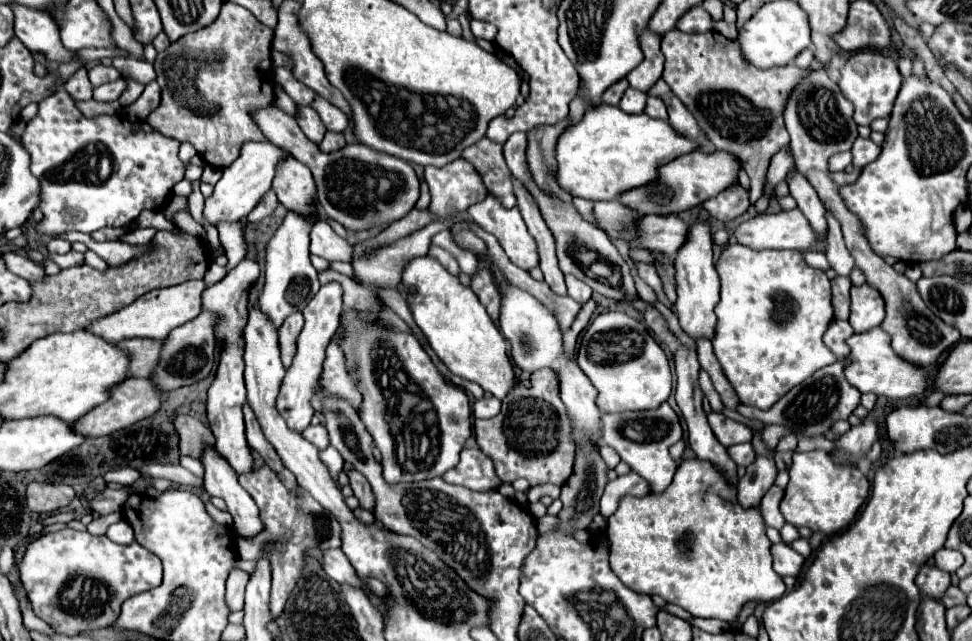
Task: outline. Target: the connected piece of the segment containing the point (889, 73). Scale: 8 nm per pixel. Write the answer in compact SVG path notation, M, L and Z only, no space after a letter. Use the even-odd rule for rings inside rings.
M864 50L864 52L852 54L848 58L848 62L844 64L844 68L840 70L840 80L838 80L838 86L844 94L844 98L850 100L854 106L854 122L858 126L870 126L870 122L874 118L890 116L894 98L900 90L900 84L902 84L902 76L898 72L896 62L890 56L884 56L874 50Z

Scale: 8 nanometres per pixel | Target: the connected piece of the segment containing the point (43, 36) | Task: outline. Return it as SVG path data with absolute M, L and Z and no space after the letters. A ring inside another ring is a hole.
M12 2L10 8L14 12L14 34L30 52L42 52L48 60L58 62L68 62L74 58L74 52L62 46L58 26L46 12L20 6L16 2Z

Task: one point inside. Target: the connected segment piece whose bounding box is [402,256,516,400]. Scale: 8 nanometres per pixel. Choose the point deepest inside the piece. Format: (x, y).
(459, 330)

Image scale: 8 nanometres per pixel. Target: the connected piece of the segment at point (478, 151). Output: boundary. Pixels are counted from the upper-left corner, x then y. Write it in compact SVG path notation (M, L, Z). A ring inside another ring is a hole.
M482 138L474 146L466 148L462 152L462 156L474 164L474 168L480 174L486 188L490 190L490 194L504 208L514 208L516 206L516 196L512 192L510 170L504 162L500 144L490 142L488 138Z

